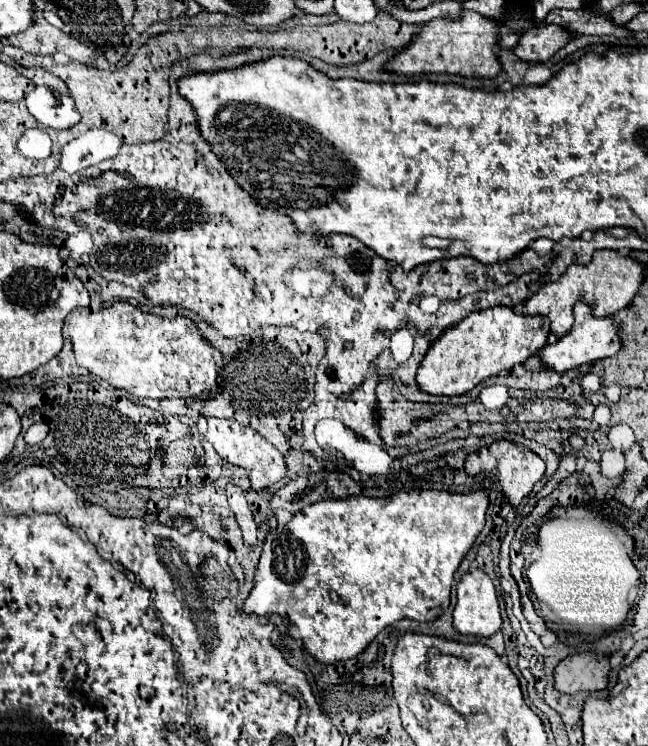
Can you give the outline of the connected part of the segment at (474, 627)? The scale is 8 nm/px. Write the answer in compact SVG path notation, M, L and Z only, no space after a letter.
M478 568L462 576L454 608L454 628L466 636L492 636L502 626L498 596L492 580Z

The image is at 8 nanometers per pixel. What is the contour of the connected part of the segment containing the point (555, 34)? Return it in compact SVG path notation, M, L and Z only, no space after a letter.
M546 24L546 26L538 26L522 32L512 52L524 62L542 64L542 62L548 62L548 58L554 56L568 42L568 38L570 36L564 28Z

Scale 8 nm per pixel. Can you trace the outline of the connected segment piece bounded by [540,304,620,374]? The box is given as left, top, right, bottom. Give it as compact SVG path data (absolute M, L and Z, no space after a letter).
M576 304L574 306L574 326L568 334L558 338L554 344L548 344L540 350L540 360L548 370L554 370L558 374L580 368L582 364L594 364L596 360L614 356L620 350L620 338L616 336L618 324L612 322L612 318L600 320L592 316L592 308L588 304Z

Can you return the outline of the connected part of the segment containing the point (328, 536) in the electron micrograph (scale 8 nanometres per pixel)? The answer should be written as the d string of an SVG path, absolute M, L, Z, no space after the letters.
M412 489L392 498L352 496L310 504L296 512L288 524L268 532L256 566L254 588L242 610L258 616L286 616L288 636L302 640L306 652L320 664L356 658L396 620L410 618L428 622L428 612L432 608L446 608L450 604L454 572L482 532L486 510L486 490L450 494L434 489Z

